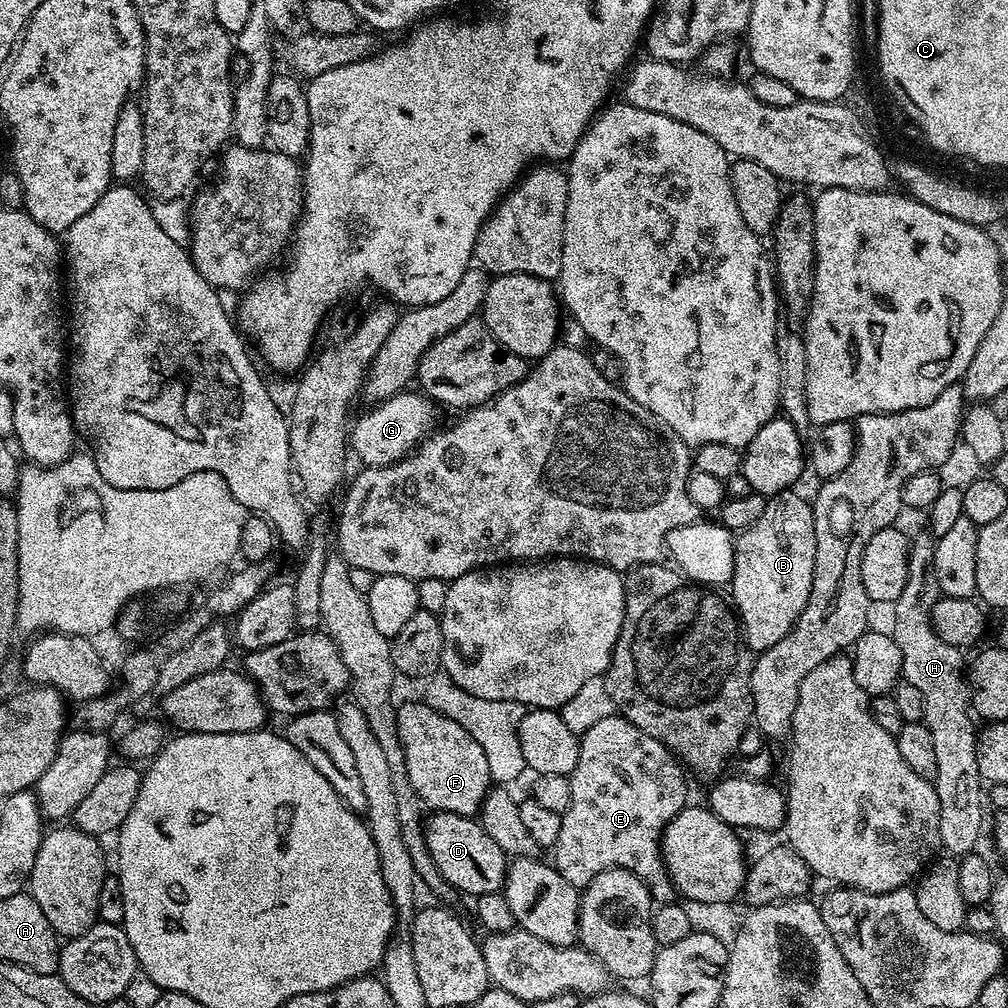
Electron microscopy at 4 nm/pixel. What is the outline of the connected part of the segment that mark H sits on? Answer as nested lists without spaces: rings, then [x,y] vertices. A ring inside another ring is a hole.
[[[927,530],[911,537],[908,577],[894,605],[896,617],[892,620],[890,634],[894,642],[898,642],[898,650],[902,650],[902,679],[913,684],[918,694],[922,694],[922,722],[926,730],[930,730],[934,741],[938,762],[934,787],[938,794],[940,843],[943,851],[953,852],[953,857],[959,858],[977,851],[980,831],[986,828],[986,792],[982,787],[975,753],[978,724],[970,707],[972,691],[968,689],[966,656],[961,649],[942,642],[932,625],[932,608],[941,597],[940,587],[934,578],[935,545],[932,533]]]

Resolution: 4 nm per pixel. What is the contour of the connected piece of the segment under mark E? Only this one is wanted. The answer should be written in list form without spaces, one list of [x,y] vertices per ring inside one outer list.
[[[613,714],[602,722],[595,723],[580,736],[578,766],[574,766],[570,777],[570,806],[562,813],[558,842],[551,849],[551,863],[570,882],[570,886],[583,889],[602,870],[621,868],[630,870],[648,888],[657,905],[675,904],[678,893],[664,865],[662,841],[664,827],[689,803],[688,780],[681,761],[658,738],[650,738],[646,730],[638,730],[634,722],[622,715]]]

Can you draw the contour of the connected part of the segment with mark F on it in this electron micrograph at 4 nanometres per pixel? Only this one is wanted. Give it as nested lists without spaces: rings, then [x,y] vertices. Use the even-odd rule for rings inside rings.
[[[411,702],[396,709],[398,734],[406,754],[406,774],[410,786],[418,794],[421,805],[432,812],[449,812],[459,816],[475,817],[484,807],[488,789],[493,787],[490,766],[486,763],[486,753],[482,747],[453,718],[432,709],[425,702]]]

